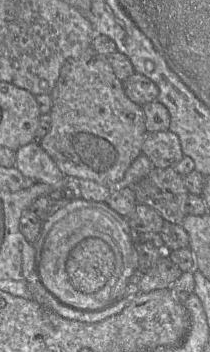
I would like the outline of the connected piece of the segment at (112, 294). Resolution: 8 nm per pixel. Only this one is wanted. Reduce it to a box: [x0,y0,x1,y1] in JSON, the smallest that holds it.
[33,196,137,311]

